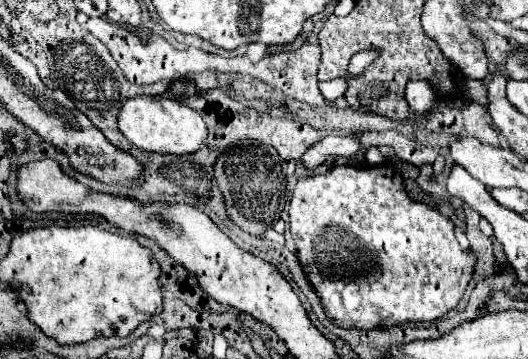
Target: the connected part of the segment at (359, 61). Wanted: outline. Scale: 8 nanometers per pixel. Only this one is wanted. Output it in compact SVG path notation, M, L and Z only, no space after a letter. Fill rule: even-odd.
M361 50L359 54L355 54L351 58L351 64L349 64L349 78L357 78L359 74L363 74L375 60L377 56L381 56L381 50Z

